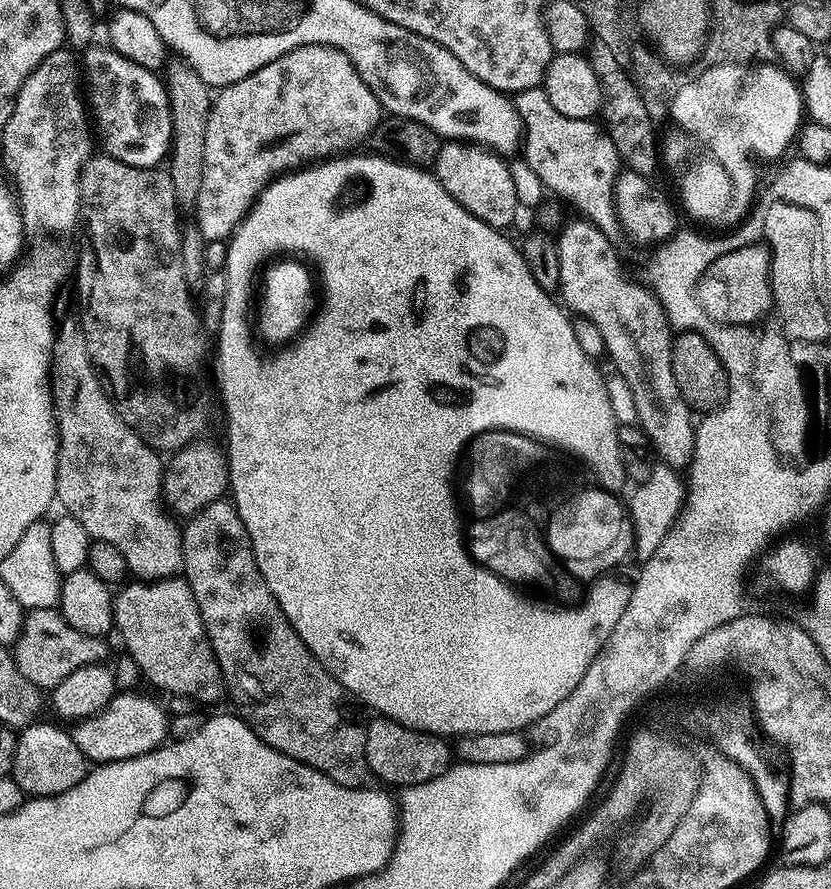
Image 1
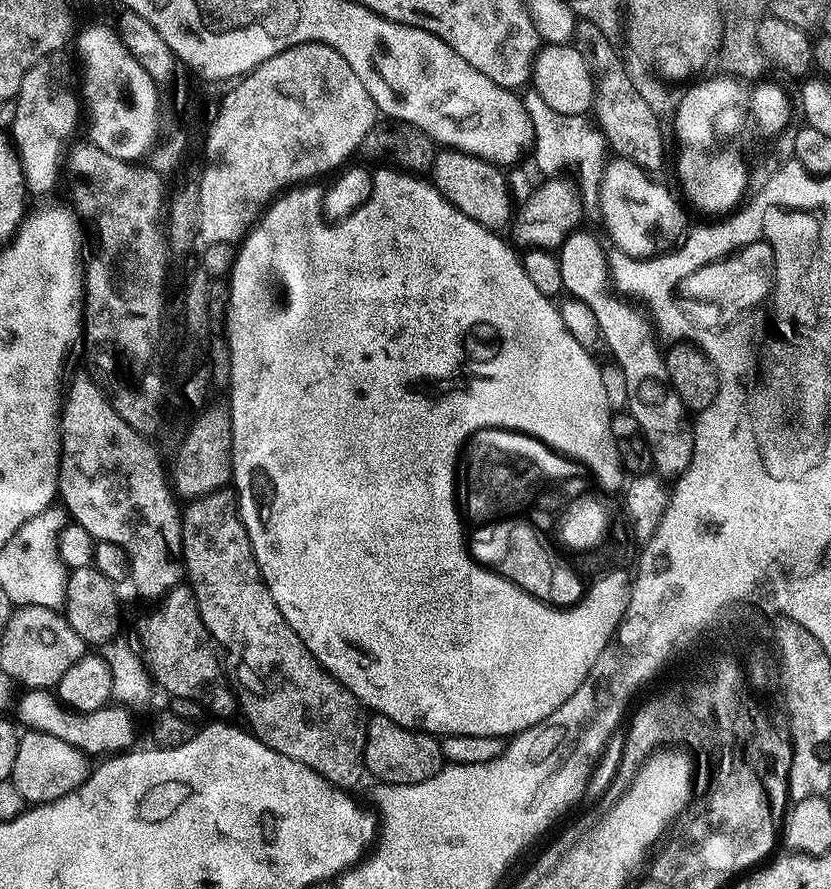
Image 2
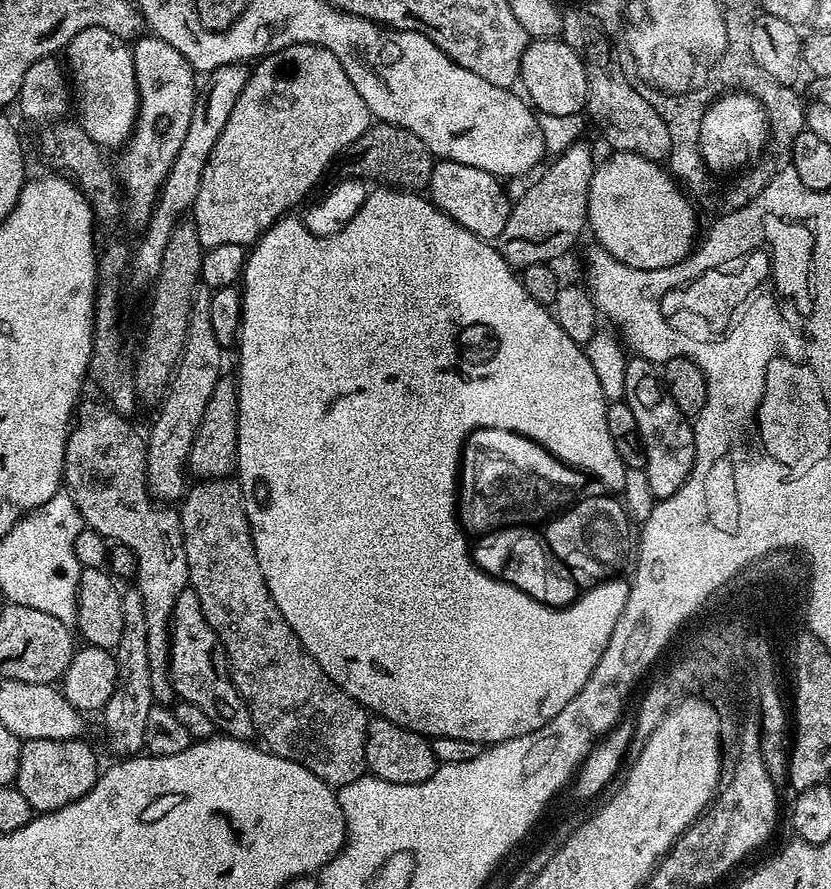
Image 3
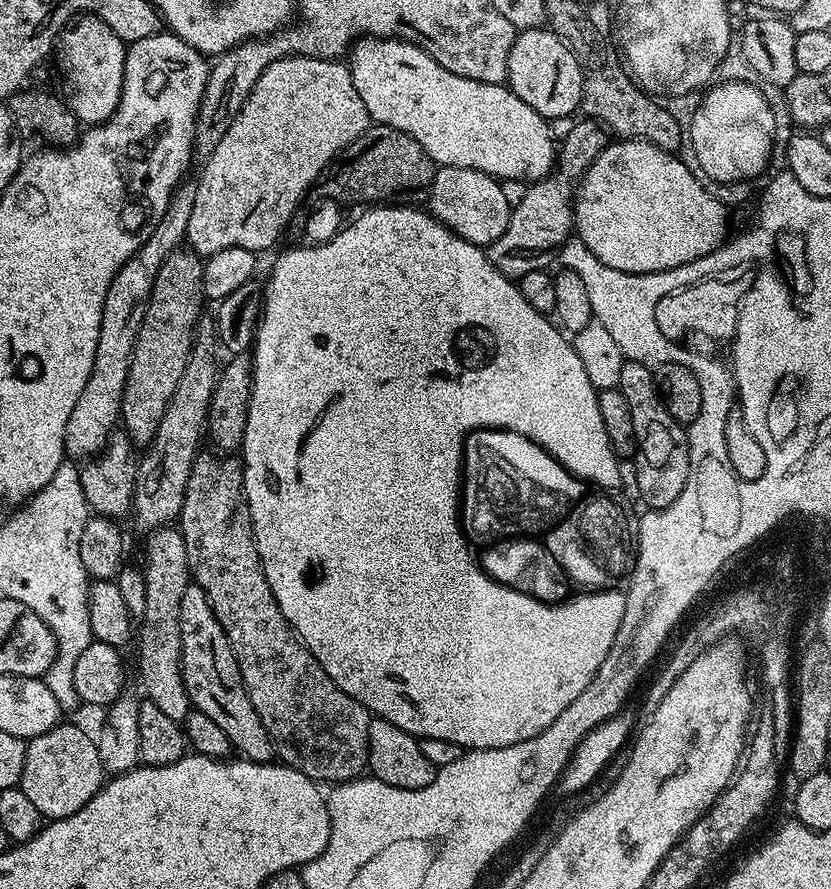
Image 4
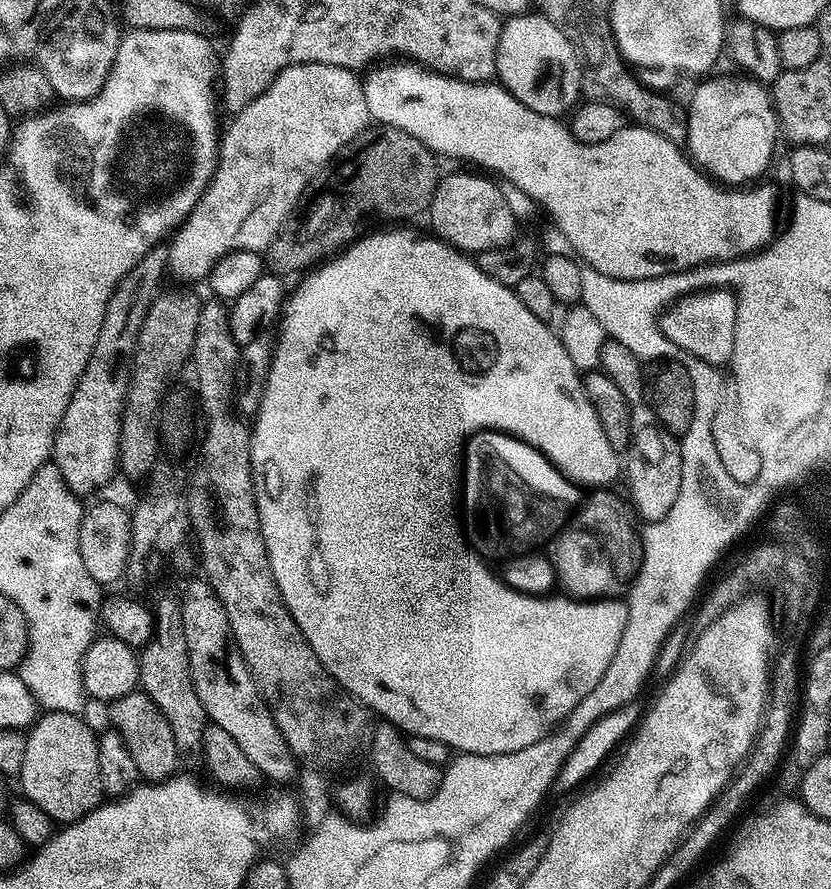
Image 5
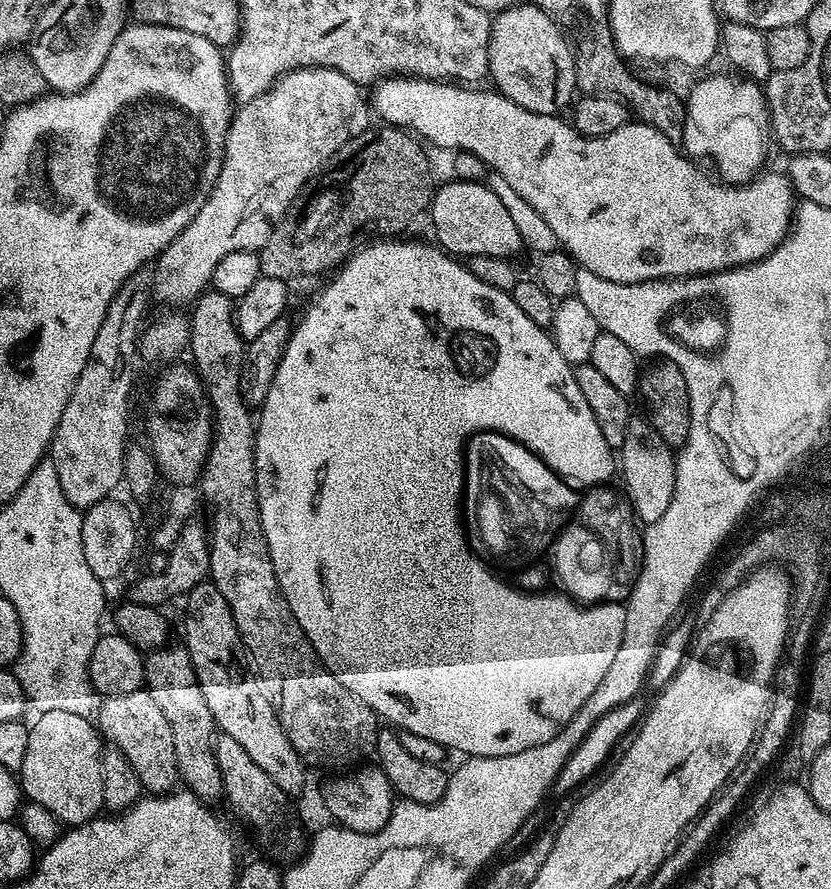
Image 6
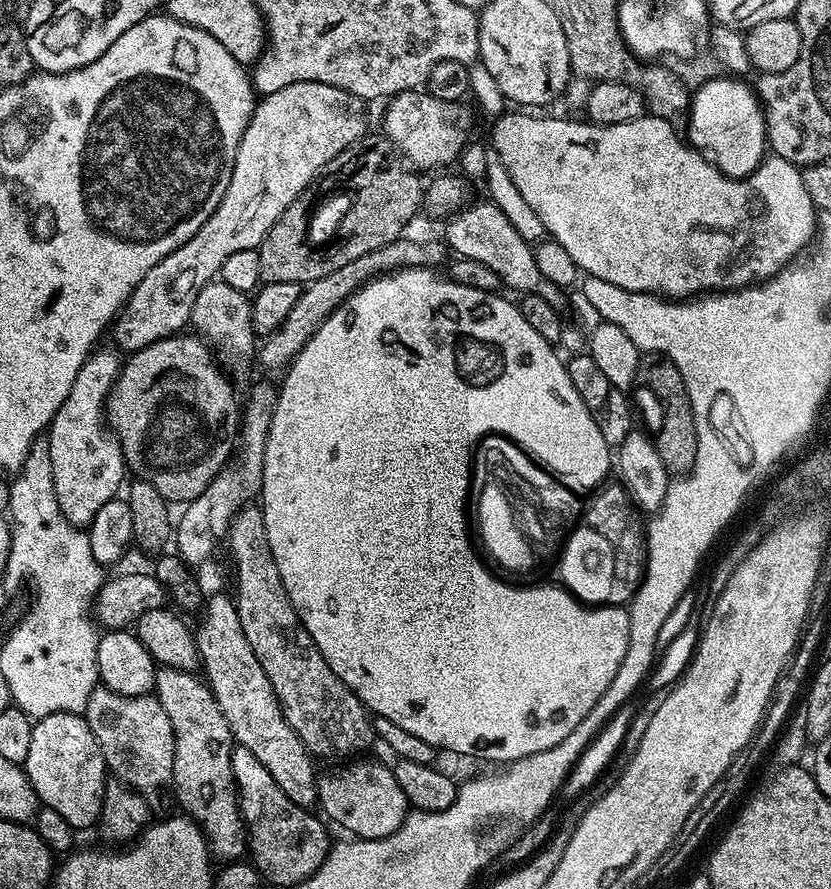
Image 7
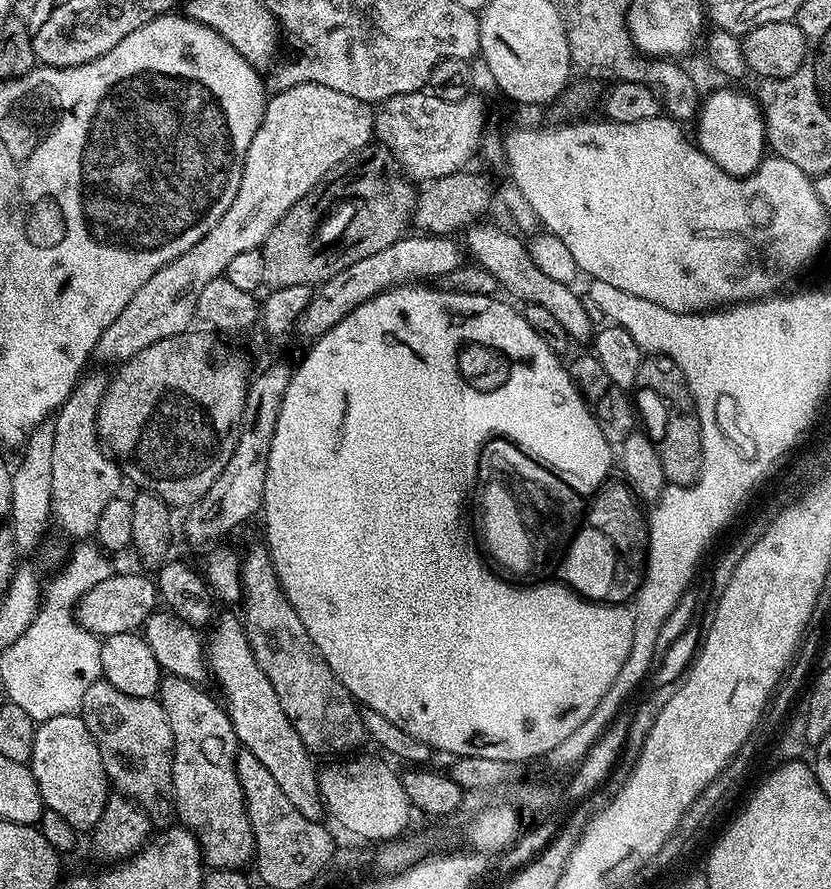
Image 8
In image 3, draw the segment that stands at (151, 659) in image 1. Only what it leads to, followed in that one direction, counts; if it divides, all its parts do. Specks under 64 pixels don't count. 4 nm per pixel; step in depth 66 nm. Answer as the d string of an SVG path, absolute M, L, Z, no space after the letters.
M191 586L184 588L182 594L178 594L178 602L174 602L170 631L172 653L168 663L168 677L172 680L173 693L180 700L197 704L223 735L232 736L235 740L251 741L257 735L252 715L234 686L232 673L228 670L228 655L220 645L218 634L210 622L206 622L198 594Z

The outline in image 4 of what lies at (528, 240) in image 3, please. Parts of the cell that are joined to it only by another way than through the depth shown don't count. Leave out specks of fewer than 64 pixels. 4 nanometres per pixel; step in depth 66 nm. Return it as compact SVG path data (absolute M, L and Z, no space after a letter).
M580 118L572 124L570 133L561 139L553 172L527 187L524 198L513 205L506 230L485 249L488 261L503 276L519 280L530 270L543 267L542 256L550 251L553 253L571 237L575 225L575 185L609 142L607 131L596 120Z

